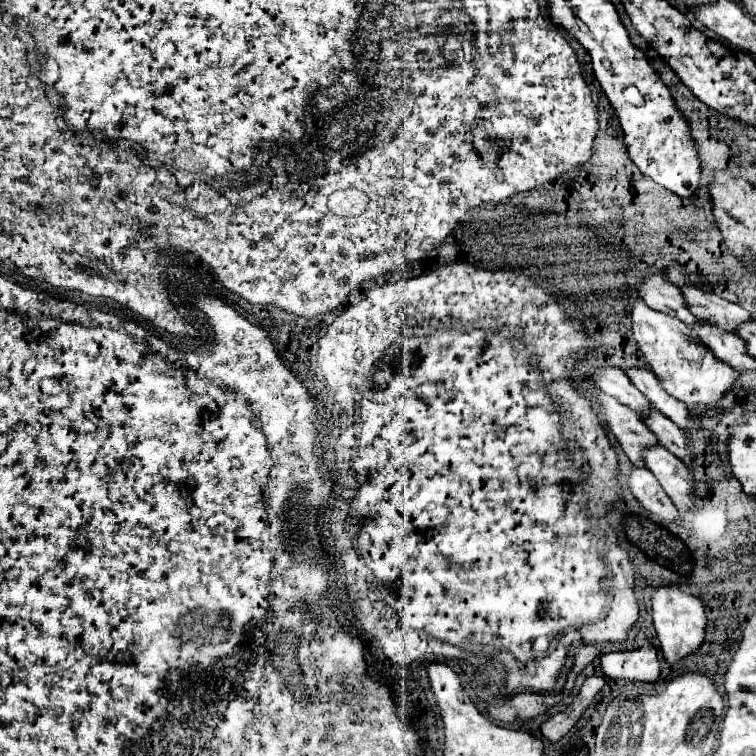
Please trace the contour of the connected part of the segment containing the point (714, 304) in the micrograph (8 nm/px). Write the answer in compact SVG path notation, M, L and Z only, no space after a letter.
M682 285L680 291L684 295L684 301L686 301L686 307L690 309L690 313L694 313L700 319L708 319L708 321L716 323L722 331L734 333L740 323L752 319L750 313L746 309L742 309L740 305L726 301L714 293L702 291L696 285Z

